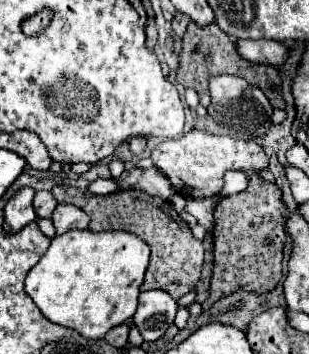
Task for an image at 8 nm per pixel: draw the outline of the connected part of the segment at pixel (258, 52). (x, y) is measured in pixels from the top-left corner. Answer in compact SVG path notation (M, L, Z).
M237 41L239 53L255 63L265 63L265 65L283 65L285 59L289 57L289 49L283 43L277 41Z

